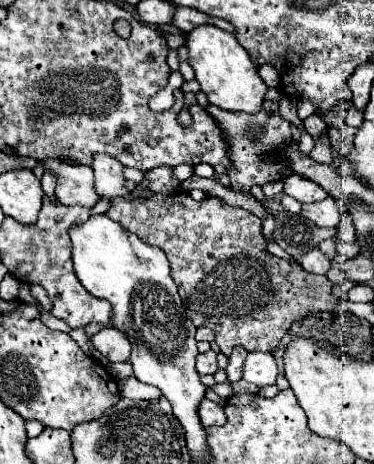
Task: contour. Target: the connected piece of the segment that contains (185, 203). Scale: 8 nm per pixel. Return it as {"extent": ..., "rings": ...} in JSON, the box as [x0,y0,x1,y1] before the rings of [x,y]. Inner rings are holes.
{"extent":[107,192,347,356],"rings":[[[175,192],[171,196],[153,194],[145,200],[111,198],[107,216],[137,234],[145,244],[153,244],[167,254],[171,276],[179,286],[179,296],[183,298],[187,316],[195,326],[207,326],[215,332],[215,342],[225,356],[229,356],[235,346],[243,346],[249,352],[273,352],[295,320],[321,310],[337,310],[339,304],[347,304],[347,298],[339,300],[335,296],[335,284],[327,276],[303,272],[299,262],[289,262],[269,254],[261,234],[261,218],[243,208],[233,208],[217,196],[207,196],[201,202],[193,200],[187,192]]]}

